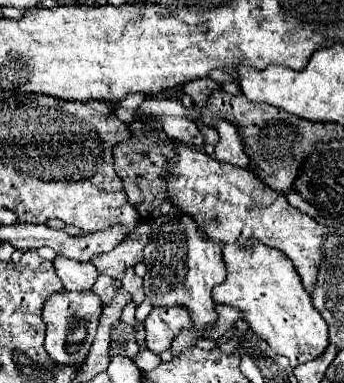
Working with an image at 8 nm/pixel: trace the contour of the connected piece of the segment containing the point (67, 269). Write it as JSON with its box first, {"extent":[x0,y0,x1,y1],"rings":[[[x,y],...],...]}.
{"extent":[55,256,99,292],"rings":[[[59,256],[55,260],[55,268],[57,268],[57,274],[67,290],[77,290],[77,292],[91,290],[95,280],[99,278],[99,272],[91,262],[81,264],[81,262]]]}

